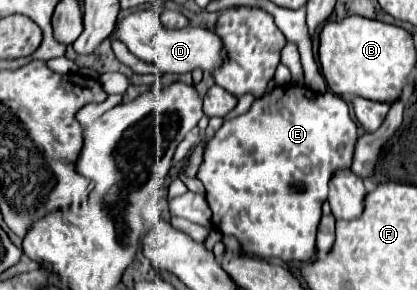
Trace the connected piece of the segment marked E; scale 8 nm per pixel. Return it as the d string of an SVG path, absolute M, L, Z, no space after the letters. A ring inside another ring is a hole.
M281 85L281 87L273 87L269 93L265 93L261 99L255 99L251 109L231 121L225 121L221 125L221 129L215 133L215 137L207 143L205 149L205 159L199 167L199 181L205 185L205 195L207 195L207 203L213 211L213 227L221 233L221 235L231 235L239 241L241 245L241 253L251 255L251 257L259 257L259 259L269 259L269 257L277 257L285 263L307 263L313 259L315 251L317 251L317 227L321 221L321 207L327 201L327 193L329 193L329 181L331 177L339 171L339 169L351 169L353 163L353 153L355 153L355 143L359 139L359 129L355 125L355 121L349 115L349 107L347 103L327 91L327 93L317 93L309 87L299 87L299 85Z

